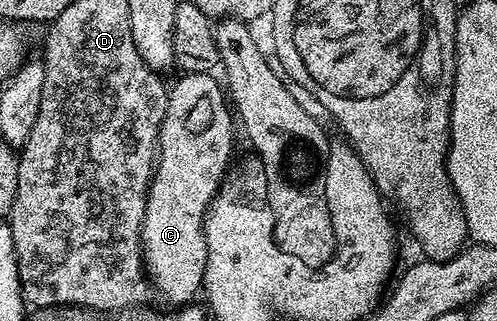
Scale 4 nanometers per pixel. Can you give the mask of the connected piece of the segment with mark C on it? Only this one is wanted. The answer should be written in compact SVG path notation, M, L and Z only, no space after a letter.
M185 74L179 75L180 79L176 83L171 83L168 96L168 107L164 113L164 119L160 125L160 141L158 143L158 157L156 160L156 172L152 175L152 183L148 189L148 199L146 200L146 212L144 213L144 223L140 233L140 245L144 251L144 264L151 281L169 298L172 304L188 304L193 301L192 298L201 293L204 285L204 269L206 268L206 236L204 235L204 216L208 213L208 205L216 197L216 191L220 189L221 182L226 177L226 171L229 169L232 158L232 122L234 126L234 114L230 109L229 99L226 97L226 90L223 85L215 82L212 74Z

